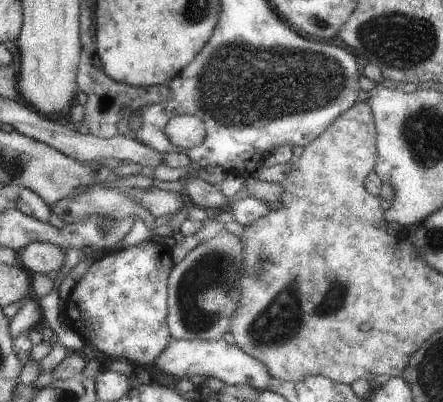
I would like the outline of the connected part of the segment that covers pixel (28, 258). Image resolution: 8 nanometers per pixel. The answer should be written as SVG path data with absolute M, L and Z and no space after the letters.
M30 242L28 246L16 250L16 264L22 264L23 269L34 274L50 274L60 272L66 260L66 254L56 244L50 242Z

